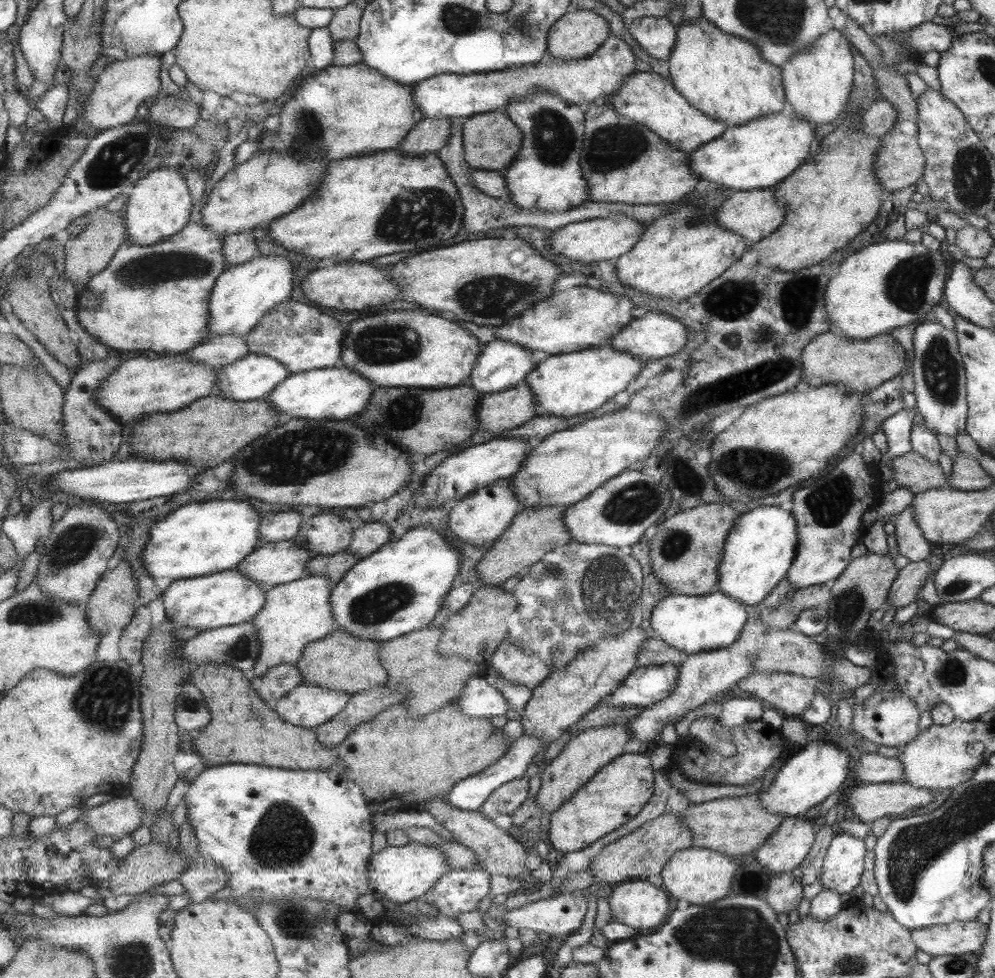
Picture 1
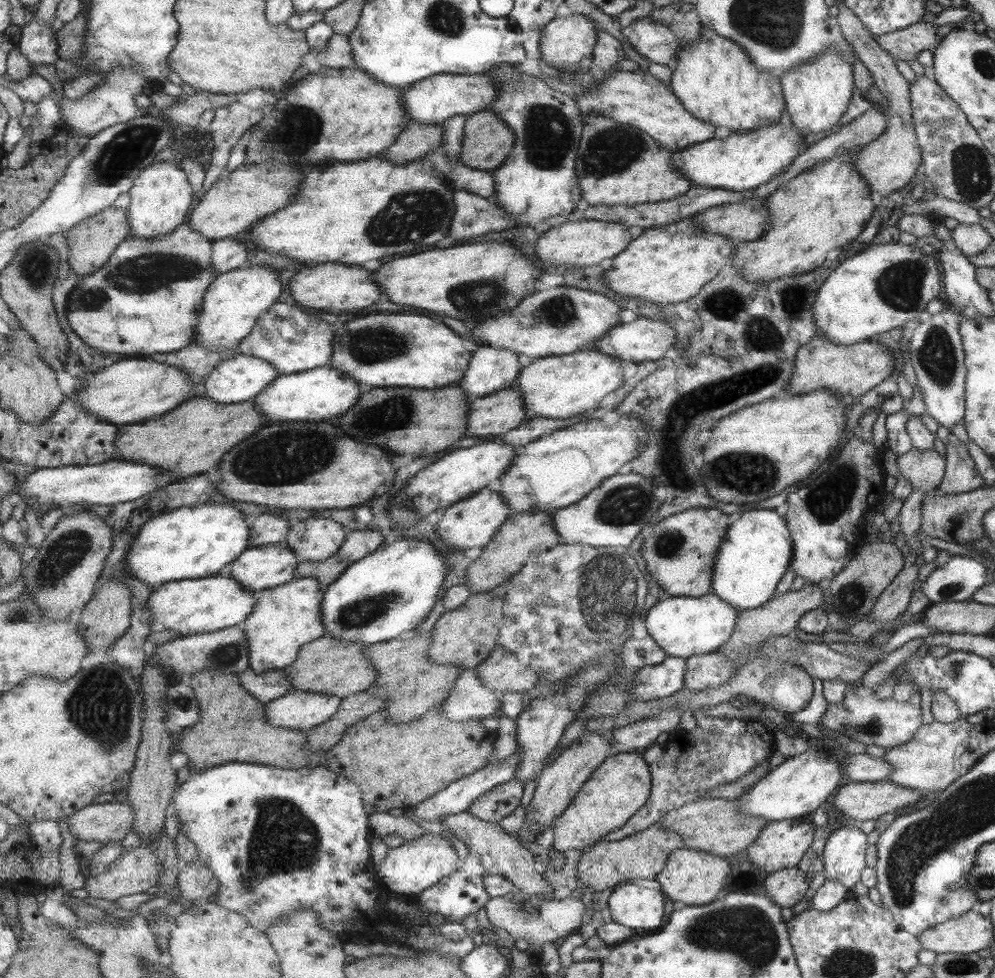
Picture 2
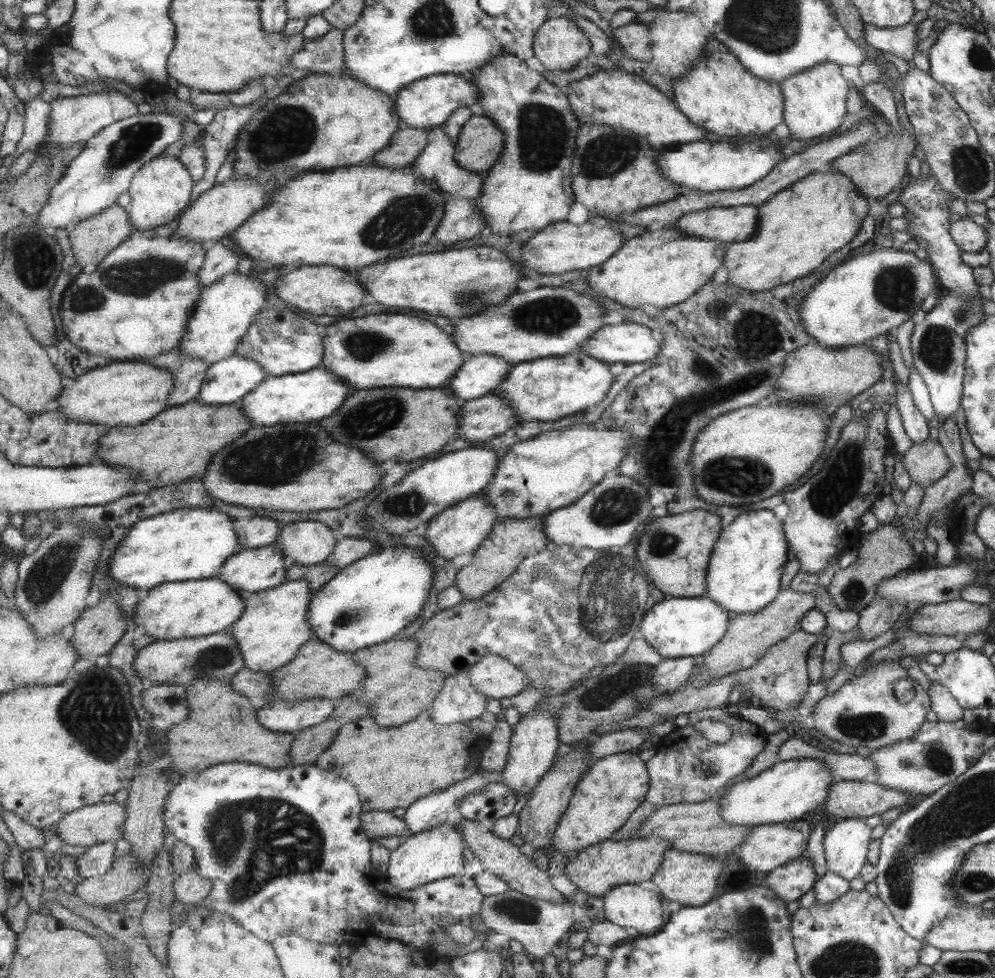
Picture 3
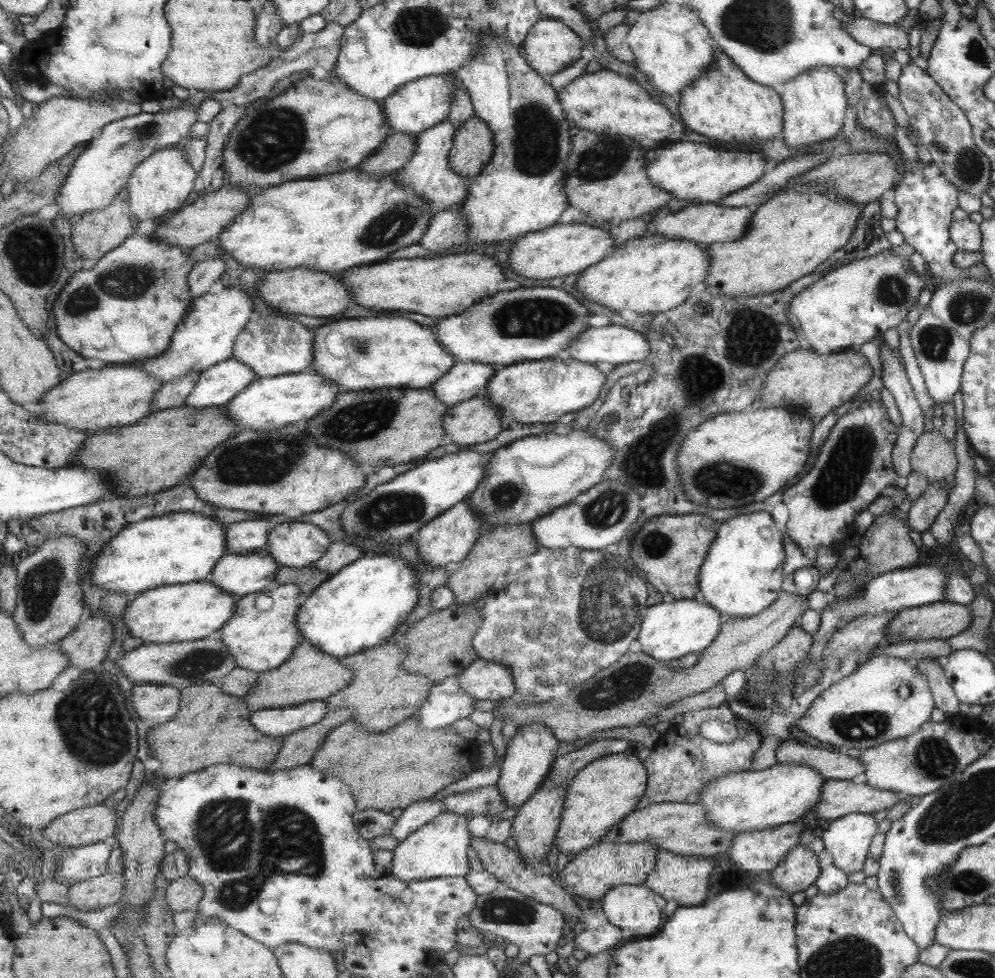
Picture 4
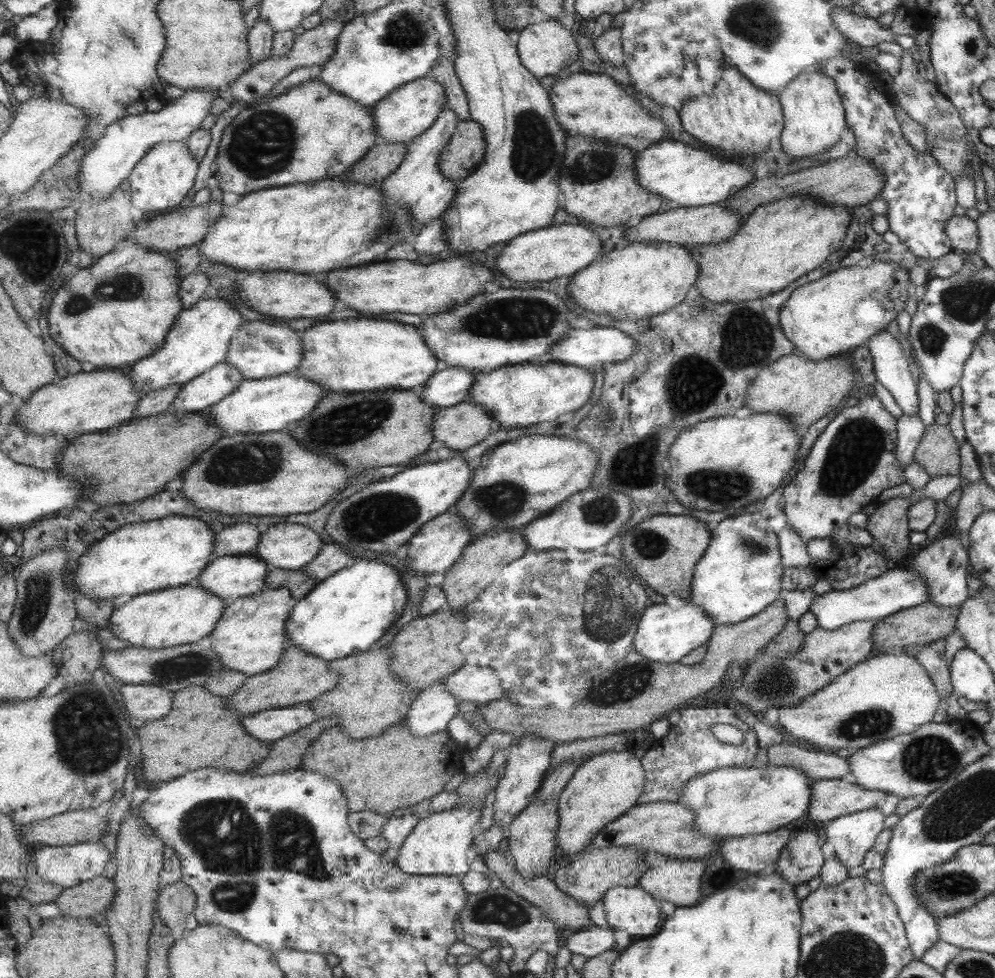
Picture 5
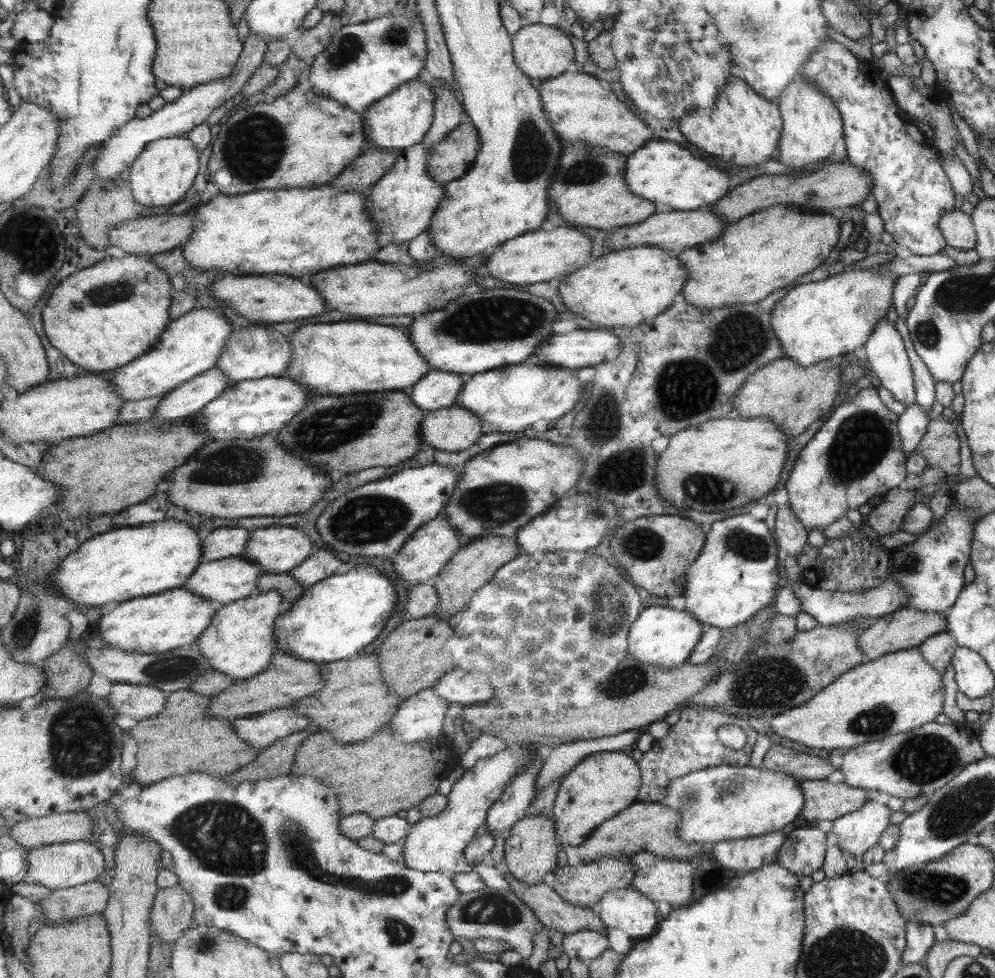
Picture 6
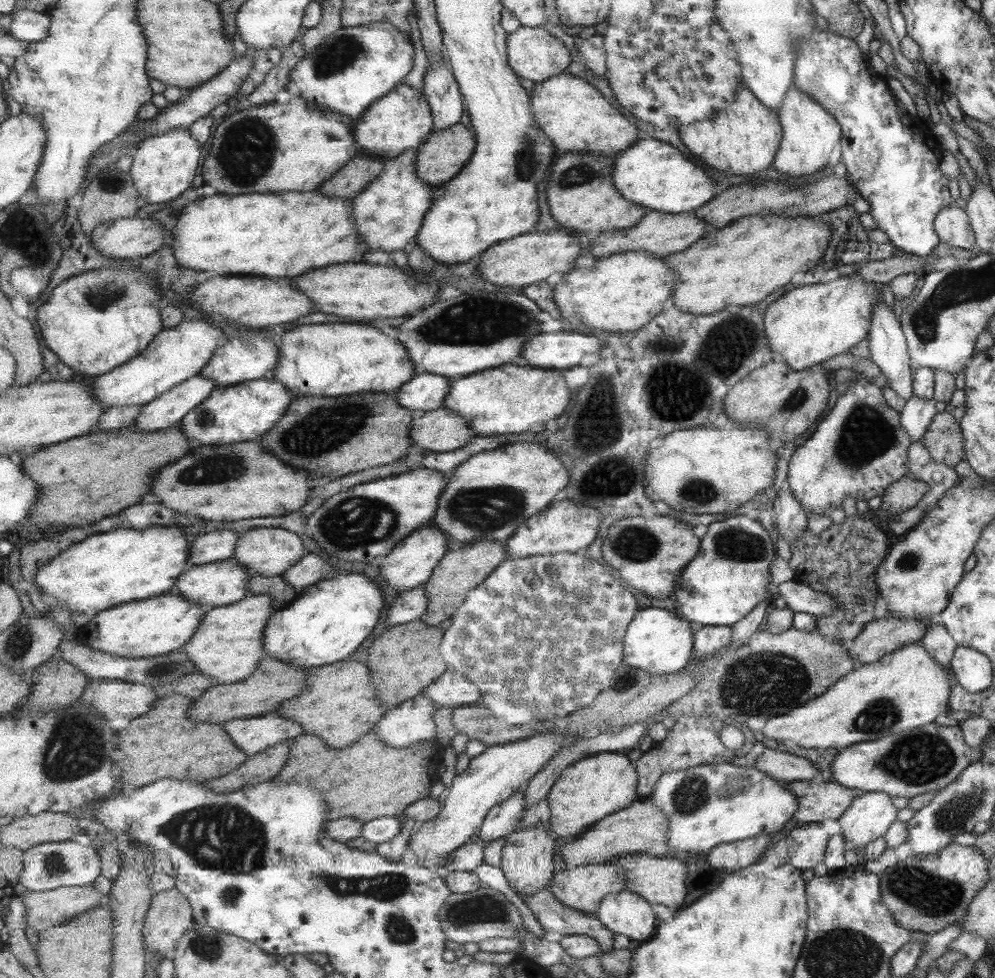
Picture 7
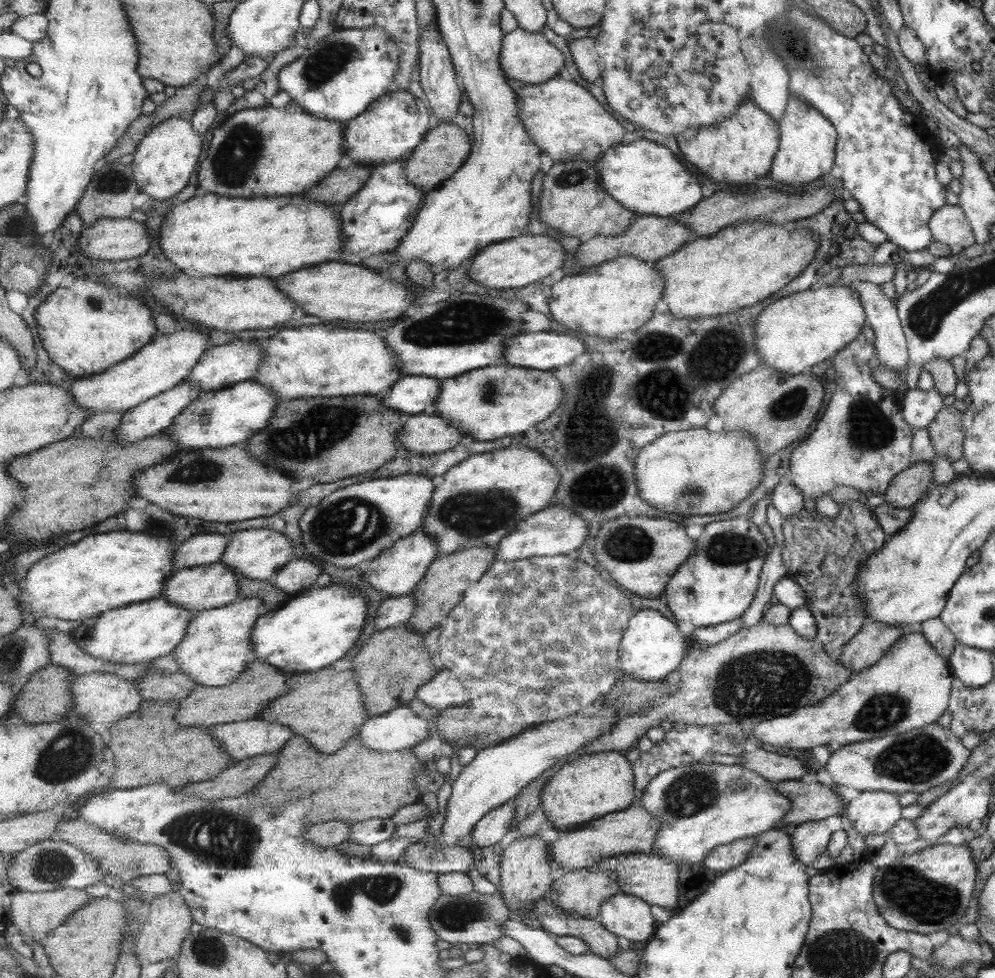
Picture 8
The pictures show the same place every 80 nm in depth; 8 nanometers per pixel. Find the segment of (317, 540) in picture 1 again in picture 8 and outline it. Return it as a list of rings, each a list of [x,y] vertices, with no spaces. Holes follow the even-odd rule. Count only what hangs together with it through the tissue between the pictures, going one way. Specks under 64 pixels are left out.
[[[259,528],[230,533],[221,561],[238,576],[269,582],[291,560],[291,554],[293,547],[287,536],[276,530]]]

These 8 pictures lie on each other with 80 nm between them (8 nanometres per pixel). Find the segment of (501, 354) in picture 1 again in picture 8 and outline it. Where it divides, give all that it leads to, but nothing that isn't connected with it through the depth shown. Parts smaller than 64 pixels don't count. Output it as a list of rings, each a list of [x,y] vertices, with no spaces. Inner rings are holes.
[[[411,376],[401,377],[385,394],[382,394],[383,403],[391,411],[403,412],[405,416],[430,413],[435,410],[435,402],[441,392],[441,379],[431,376]]]

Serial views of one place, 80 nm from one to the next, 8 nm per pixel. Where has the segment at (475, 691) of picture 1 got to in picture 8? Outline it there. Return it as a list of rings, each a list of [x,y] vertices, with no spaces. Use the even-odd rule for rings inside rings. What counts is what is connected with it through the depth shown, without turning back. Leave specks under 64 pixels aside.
[[[407,705],[371,717],[360,728],[357,738],[377,752],[396,752],[412,750],[430,737],[429,731],[433,731],[431,722],[415,715]]]

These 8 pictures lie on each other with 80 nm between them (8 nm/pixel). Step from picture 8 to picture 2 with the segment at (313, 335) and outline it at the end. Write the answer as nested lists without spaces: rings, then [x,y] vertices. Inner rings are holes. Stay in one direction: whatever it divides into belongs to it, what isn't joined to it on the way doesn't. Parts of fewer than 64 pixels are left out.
[[[373,312],[337,325],[330,366],[358,380],[364,389],[436,388],[457,384],[466,373],[477,344],[463,340],[443,324],[421,314]]]

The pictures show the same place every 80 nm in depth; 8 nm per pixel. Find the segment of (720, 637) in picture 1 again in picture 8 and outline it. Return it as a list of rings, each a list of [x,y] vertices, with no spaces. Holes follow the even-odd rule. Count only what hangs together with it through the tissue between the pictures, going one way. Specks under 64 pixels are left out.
[[[639,610],[635,616],[631,616],[618,648],[618,660],[621,661],[620,672],[623,672],[623,675],[629,675],[639,681],[659,682],[675,671],[688,653],[689,638],[679,635],[677,624],[670,622],[657,611]]]

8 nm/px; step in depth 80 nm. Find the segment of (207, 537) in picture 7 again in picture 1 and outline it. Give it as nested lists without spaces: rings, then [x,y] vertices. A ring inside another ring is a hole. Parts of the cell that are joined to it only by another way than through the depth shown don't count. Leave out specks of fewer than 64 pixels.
[[[268,512],[260,524],[261,545],[269,542],[293,540],[299,532],[303,514],[297,512]]]

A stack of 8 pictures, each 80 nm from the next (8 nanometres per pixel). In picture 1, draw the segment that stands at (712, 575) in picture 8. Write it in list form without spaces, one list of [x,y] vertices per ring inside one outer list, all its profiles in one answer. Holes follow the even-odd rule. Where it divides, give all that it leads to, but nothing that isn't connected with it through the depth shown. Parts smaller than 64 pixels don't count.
[[[773,505],[750,509],[746,513],[739,514],[739,517],[740,524],[735,524],[735,532],[731,532],[731,540],[727,540],[727,552],[722,552],[723,588],[719,588],[719,591],[734,597],[746,608],[751,608],[761,604],[777,584],[786,578],[786,572],[797,554],[797,521],[794,520],[793,513],[779,510],[779,506]]]

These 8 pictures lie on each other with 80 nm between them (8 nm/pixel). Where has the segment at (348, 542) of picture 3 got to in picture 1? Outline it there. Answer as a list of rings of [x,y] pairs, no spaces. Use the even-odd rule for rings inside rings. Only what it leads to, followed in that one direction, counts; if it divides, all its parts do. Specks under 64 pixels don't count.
[[[369,521],[364,525],[357,524],[353,530],[353,540],[347,549],[351,554],[364,559],[389,543],[391,537],[391,529],[384,522]]]

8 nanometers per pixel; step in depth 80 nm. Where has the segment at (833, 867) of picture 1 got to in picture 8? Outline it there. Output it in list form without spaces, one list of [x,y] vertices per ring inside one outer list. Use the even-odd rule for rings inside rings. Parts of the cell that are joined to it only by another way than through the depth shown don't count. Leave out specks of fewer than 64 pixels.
[[[859,791],[846,806],[845,815],[864,838],[866,834],[886,835],[901,818],[901,806],[895,793]]]

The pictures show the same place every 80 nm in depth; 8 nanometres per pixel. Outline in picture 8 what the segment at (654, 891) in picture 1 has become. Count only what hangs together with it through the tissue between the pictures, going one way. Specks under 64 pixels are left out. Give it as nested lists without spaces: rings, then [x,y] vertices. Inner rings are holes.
[[[620,892],[605,899],[596,920],[607,932],[631,942],[649,941],[656,931],[646,901]]]

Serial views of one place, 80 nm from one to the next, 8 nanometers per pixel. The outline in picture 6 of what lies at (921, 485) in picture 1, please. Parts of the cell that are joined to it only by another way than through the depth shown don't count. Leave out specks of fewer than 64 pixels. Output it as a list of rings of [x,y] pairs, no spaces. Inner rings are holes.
[[[940,416],[928,422],[927,430],[916,446],[926,458],[926,466],[955,475],[959,466],[959,438],[955,428]]]

